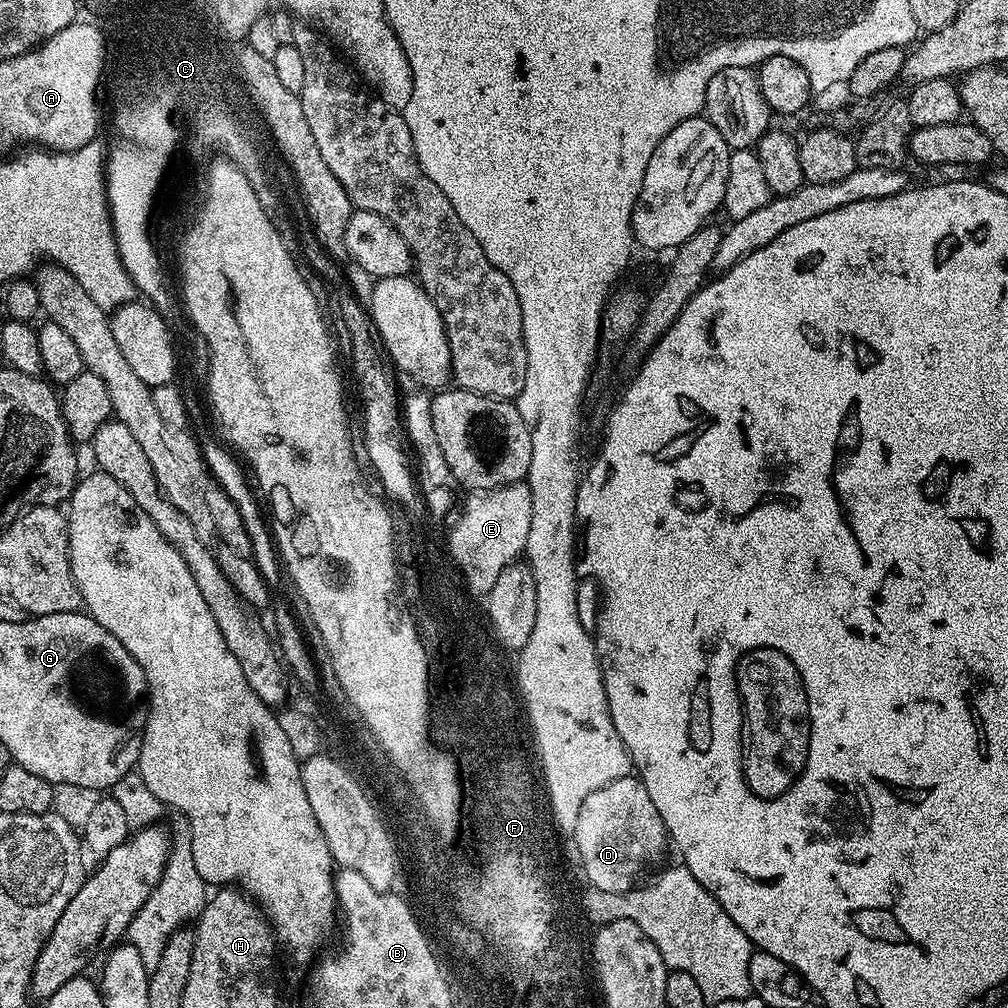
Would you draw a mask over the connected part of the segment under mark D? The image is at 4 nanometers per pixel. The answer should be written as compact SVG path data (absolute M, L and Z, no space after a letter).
M635 775L623 776L594 790L582 810L578 810L576 830L588 874L600 888L627 888L632 880L641 881L643 872L660 856L660 847L666 844L664 823L650 802L650 793Z

